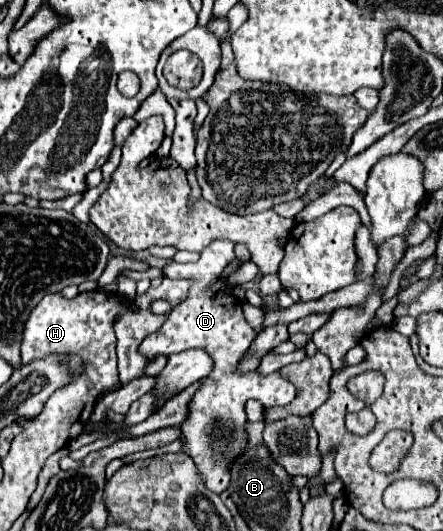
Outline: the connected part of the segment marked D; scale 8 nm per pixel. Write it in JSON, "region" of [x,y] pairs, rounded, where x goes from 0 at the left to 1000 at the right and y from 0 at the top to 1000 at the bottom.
{"region":[[[492,452],[479,456],[456,478],[451,490],[438,497],[402,497],[384,493],[366,505],[375,520],[388,524],[438,524],[438,539],[429,542],[429,554],[415,569],[388,580],[379,603],[366,610],[366,618],[339,633],[330,633],[316,648],[316,663],[330,674],[348,674],[361,667],[388,667],[411,663],[424,655],[465,655],[488,674],[488,689],[479,704],[460,716],[456,731],[438,742],[438,757],[429,757],[429,780],[424,791],[411,798],[411,821],[420,829],[420,851],[447,870],[447,885],[456,885],[465,900],[465,919],[497,930],[515,919],[519,893],[515,881],[528,870],[528,863],[555,847],[560,821],[546,814],[555,798],[551,761],[560,753],[582,753],[596,765],[641,765],[664,753],[664,727],[655,719],[641,719],[628,701],[609,708],[582,708],[582,701],[564,704],[537,704],[533,685],[537,674],[560,659],[569,637],[578,633],[573,621],[560,614],[546,591],[546,569],[524,554],[465,554],[456,542],[460,535],[479,535],[501,505],[528,486],[528,463],[533,456],[519,452]]]}

